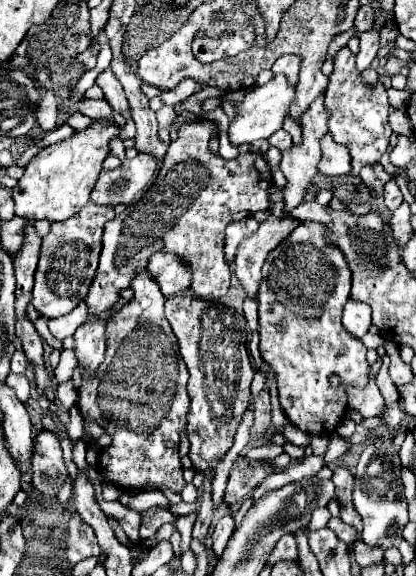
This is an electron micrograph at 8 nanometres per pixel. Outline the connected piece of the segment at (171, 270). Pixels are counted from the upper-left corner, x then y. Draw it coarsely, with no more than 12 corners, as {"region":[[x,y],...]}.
{"region":[[151,255],[147,269],[165,297],[191,287],[191,267],[175,255]]}

